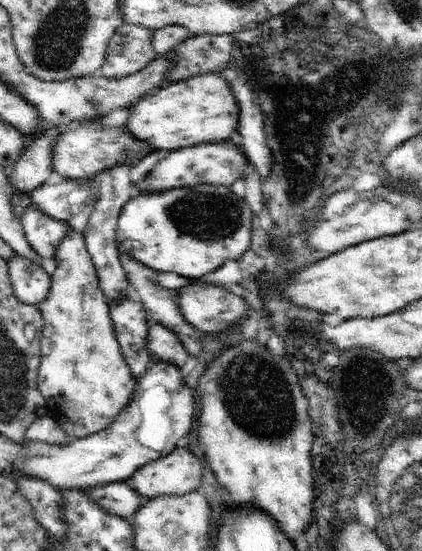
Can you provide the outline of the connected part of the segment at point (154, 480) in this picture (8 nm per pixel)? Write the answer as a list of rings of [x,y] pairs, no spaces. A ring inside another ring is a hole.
[[[188,447],[175,448],[165,458],[150,462],[139,469],[129,480],[124,481],[131,490],[135,490],[144,501],[161,495],[177,495],[196,491],[203,478],[203,465],[198,457]]]

